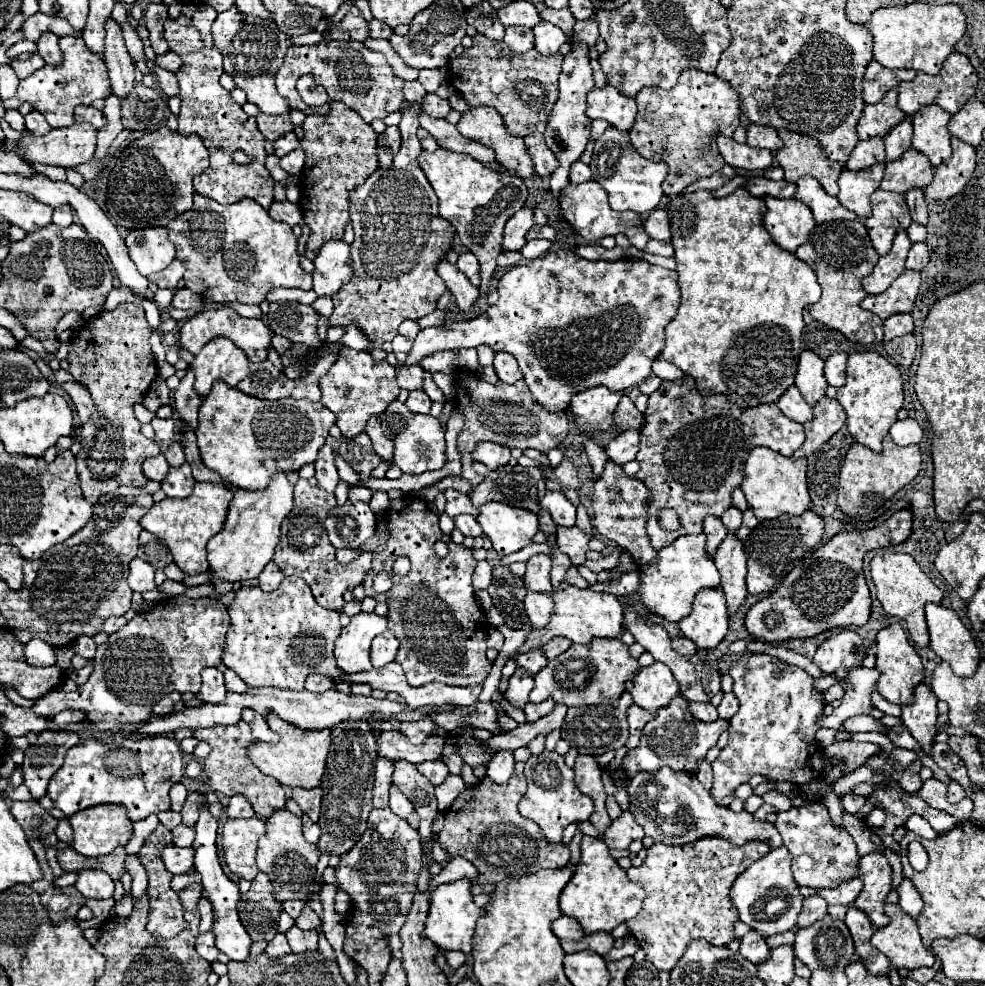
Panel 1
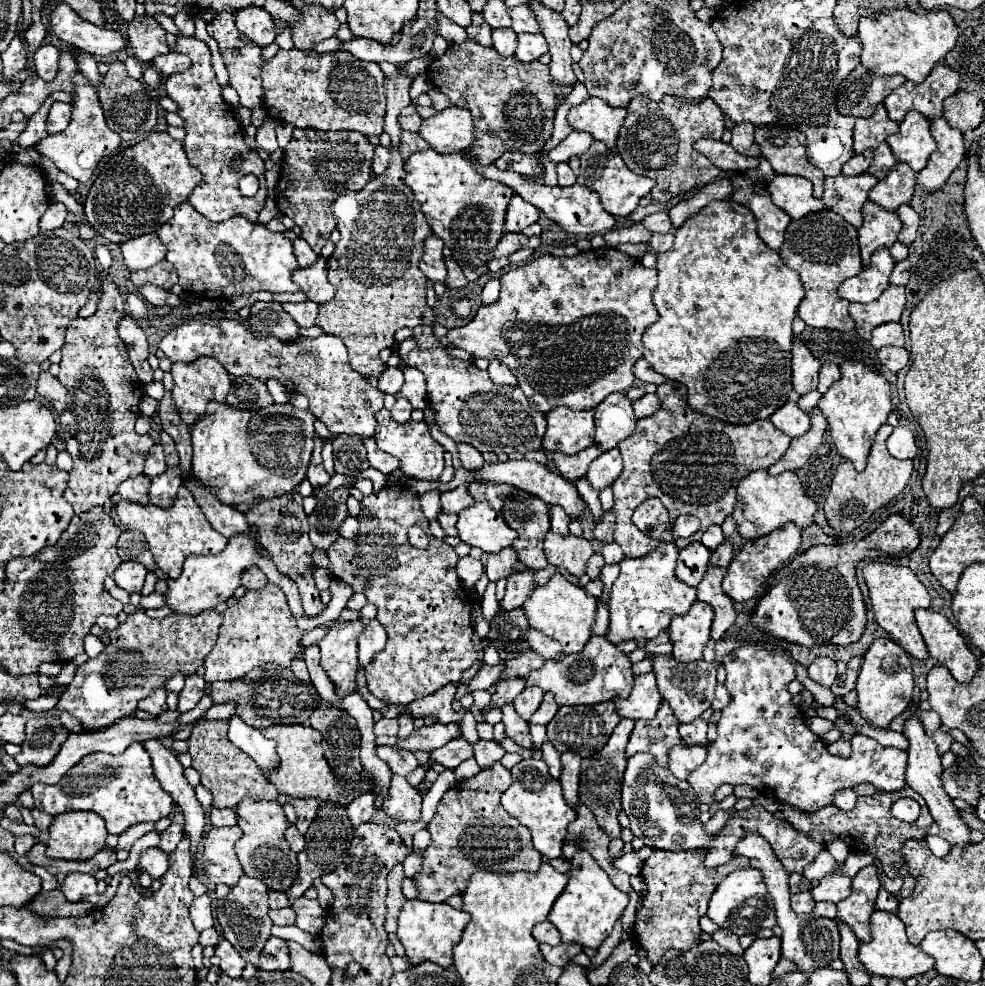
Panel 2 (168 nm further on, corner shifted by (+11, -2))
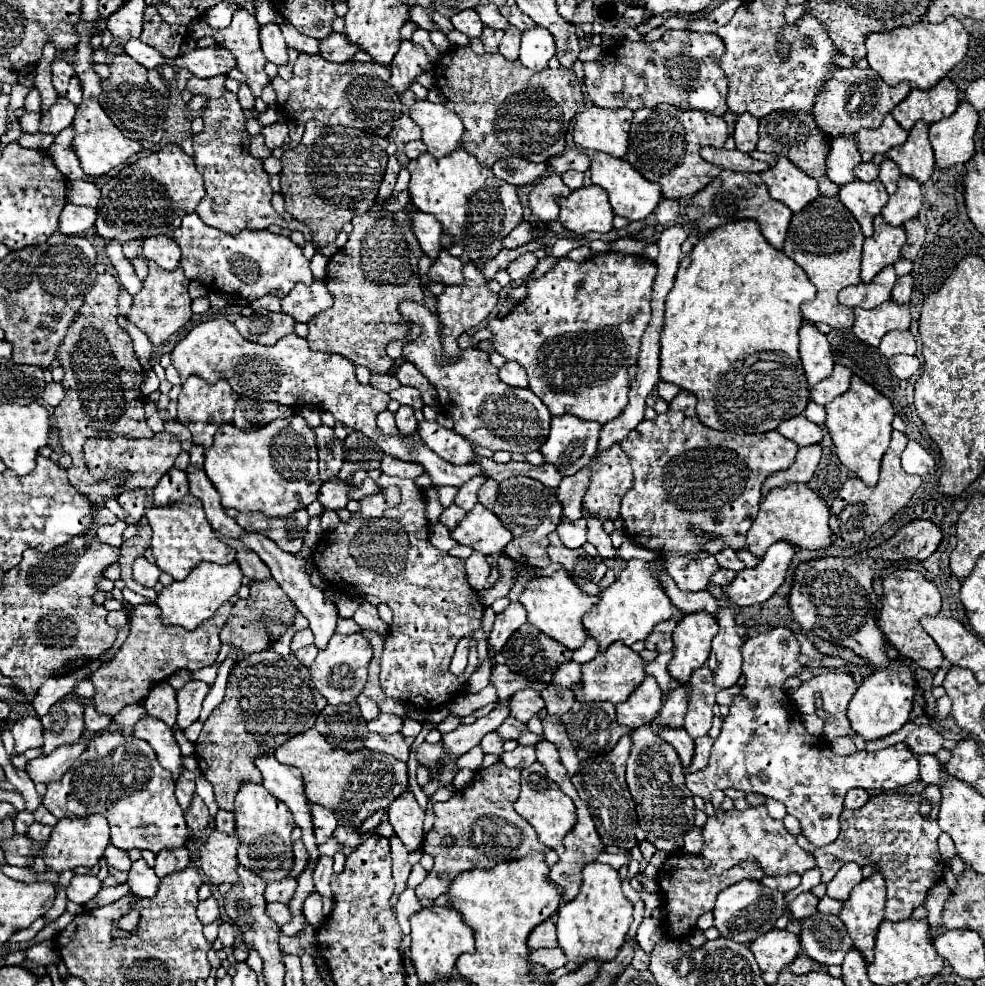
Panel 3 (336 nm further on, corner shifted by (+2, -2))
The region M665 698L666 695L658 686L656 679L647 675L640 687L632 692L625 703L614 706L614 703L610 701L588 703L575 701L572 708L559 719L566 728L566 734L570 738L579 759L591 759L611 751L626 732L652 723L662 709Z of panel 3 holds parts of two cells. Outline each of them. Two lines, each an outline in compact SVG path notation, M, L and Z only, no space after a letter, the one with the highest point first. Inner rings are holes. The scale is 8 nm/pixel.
M647 675L636 691L628 697L625 703L617 704L616 720L620 725L626 726L631 731L652 723L658 716L666 695L658 682L651 675Z
M575 701L572 708L559 719L566 728L566 734L570 738L579 759L584 760L611 751L626 732L631 732L630 728L620 725L616 717L614 703L610 701L588 703Z

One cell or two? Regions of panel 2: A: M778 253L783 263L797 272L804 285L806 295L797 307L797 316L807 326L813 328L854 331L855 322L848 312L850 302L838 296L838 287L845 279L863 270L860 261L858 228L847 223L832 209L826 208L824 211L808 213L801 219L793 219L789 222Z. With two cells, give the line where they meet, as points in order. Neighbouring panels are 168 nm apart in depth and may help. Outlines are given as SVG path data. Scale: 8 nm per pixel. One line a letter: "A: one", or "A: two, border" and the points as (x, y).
A: one

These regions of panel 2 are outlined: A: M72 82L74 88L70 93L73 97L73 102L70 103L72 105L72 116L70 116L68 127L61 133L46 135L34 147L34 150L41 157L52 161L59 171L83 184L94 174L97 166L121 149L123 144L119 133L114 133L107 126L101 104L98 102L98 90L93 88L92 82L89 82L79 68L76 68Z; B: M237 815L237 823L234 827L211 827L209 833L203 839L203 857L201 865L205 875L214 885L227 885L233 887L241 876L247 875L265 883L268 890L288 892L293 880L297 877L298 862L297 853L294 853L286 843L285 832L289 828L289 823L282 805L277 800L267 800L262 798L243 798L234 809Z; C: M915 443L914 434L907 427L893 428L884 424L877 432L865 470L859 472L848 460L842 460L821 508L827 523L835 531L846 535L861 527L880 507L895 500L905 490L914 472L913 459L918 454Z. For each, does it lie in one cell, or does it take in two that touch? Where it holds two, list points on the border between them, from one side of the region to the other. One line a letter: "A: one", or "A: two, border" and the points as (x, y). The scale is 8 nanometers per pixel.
A: one
B: two, border (236, 824), (241, 831), (241, 836), (233, 847), (244, 873)
C: two, border (894, 428), (886, 438), (886, 449), (894, 458), (912, 460)

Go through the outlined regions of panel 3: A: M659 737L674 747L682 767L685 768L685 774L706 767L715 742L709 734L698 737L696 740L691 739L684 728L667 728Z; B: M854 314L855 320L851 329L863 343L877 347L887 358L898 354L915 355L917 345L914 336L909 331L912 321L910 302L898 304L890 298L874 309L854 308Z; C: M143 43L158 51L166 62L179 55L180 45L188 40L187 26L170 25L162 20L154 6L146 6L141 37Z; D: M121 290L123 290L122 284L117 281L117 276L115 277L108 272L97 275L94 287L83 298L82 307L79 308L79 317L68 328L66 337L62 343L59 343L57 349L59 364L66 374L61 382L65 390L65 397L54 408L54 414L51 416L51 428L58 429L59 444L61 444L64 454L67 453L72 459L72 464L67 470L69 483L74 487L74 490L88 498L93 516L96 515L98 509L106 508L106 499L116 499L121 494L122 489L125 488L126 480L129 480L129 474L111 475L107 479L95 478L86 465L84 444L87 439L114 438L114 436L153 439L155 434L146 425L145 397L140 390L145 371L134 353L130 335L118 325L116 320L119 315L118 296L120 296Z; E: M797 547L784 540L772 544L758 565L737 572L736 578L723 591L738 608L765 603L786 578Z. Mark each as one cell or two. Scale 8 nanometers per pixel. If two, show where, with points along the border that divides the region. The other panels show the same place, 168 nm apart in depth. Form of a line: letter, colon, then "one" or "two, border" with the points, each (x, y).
A: two, border (695, 740), (693, 756), (689, 765), (685, 768)
B: two, border (908, 330), (894, 329), (888, 331), (881, 338), (878, 347)
C: one
D: one
E: one

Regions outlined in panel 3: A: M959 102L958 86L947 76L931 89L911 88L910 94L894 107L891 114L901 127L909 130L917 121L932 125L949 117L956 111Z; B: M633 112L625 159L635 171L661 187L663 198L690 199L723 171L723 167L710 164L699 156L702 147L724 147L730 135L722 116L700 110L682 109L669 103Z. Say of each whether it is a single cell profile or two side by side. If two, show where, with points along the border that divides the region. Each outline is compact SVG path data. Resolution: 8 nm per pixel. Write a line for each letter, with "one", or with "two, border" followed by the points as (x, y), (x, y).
A: one
B: one

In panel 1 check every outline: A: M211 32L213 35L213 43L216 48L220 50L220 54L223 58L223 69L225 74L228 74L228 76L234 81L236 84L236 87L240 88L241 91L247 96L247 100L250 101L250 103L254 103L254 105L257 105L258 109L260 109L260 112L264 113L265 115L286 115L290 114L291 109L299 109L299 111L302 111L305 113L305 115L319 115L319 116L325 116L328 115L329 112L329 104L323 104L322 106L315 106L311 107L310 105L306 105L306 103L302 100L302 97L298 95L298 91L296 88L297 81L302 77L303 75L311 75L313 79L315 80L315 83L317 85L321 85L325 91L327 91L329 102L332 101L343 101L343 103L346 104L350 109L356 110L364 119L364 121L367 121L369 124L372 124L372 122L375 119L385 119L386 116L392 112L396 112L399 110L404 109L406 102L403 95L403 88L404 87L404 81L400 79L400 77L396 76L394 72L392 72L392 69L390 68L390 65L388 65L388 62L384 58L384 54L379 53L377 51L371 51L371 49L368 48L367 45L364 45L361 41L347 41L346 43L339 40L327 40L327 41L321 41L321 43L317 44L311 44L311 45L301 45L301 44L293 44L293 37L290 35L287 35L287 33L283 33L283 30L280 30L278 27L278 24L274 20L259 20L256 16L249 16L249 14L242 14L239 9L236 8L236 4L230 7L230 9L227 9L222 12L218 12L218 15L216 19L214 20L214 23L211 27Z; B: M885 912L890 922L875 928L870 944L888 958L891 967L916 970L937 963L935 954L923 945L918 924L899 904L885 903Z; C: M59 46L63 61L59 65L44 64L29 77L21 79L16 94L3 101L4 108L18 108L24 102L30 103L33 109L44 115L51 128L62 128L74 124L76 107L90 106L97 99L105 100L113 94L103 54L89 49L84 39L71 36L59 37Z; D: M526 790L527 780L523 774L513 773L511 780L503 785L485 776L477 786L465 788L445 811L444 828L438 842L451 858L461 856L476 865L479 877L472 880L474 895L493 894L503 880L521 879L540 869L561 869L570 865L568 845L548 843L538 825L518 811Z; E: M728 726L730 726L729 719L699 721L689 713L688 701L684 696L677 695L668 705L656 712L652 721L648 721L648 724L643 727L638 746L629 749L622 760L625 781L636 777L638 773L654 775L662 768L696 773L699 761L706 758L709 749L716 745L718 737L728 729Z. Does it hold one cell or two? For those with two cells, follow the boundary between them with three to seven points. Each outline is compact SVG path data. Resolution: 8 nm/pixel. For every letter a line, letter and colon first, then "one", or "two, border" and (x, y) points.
A: two, border (293, 44), (285, 51), (282, 64), (274, 75), (277, 90), (291, 108)
B: one
C: one
D: one
E: one

